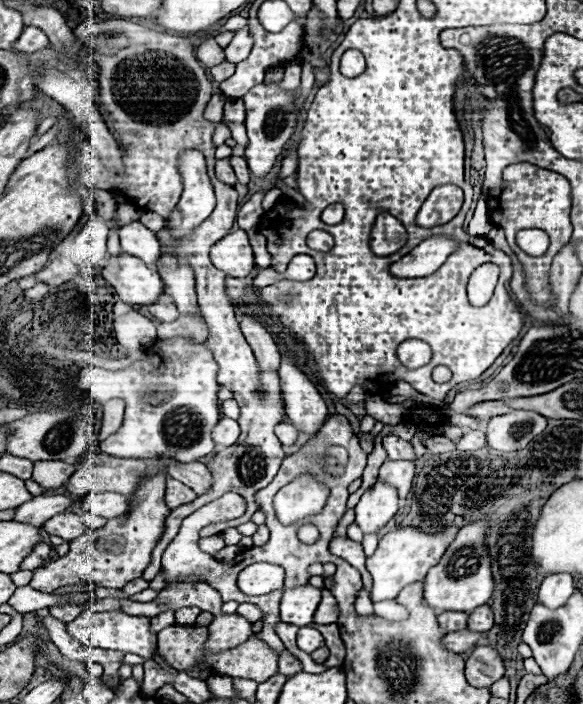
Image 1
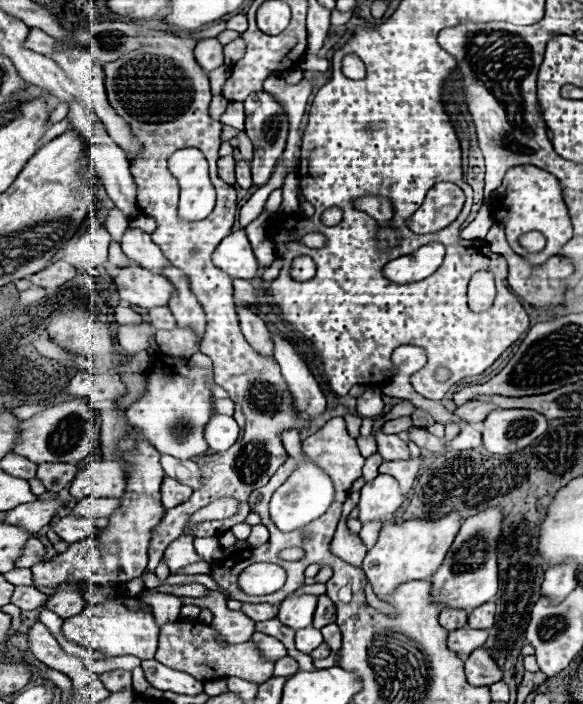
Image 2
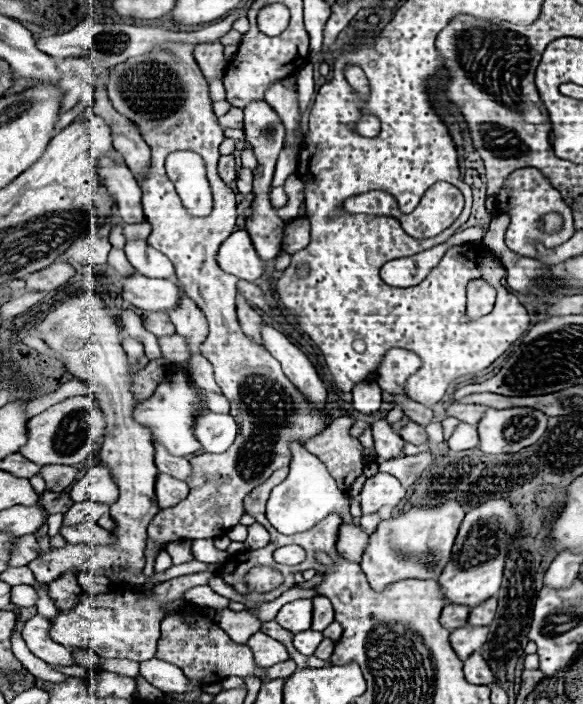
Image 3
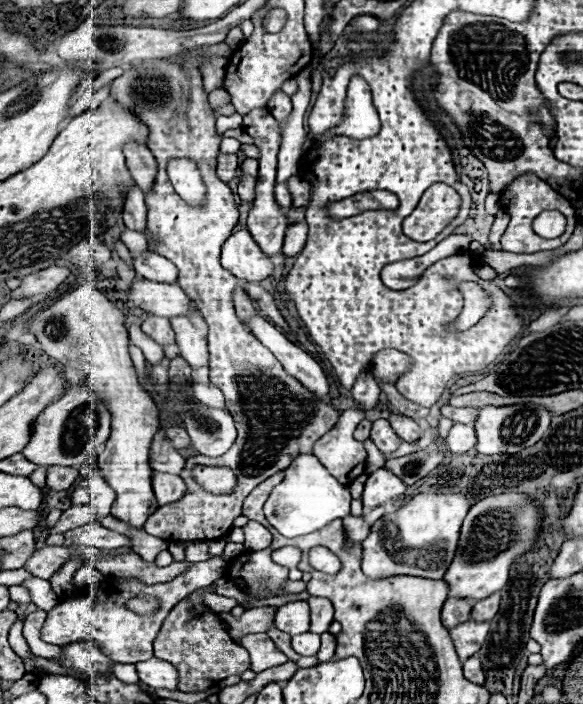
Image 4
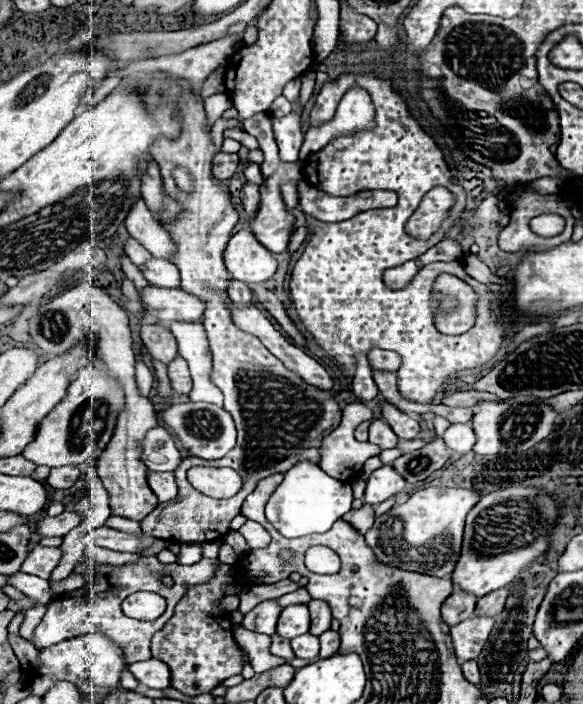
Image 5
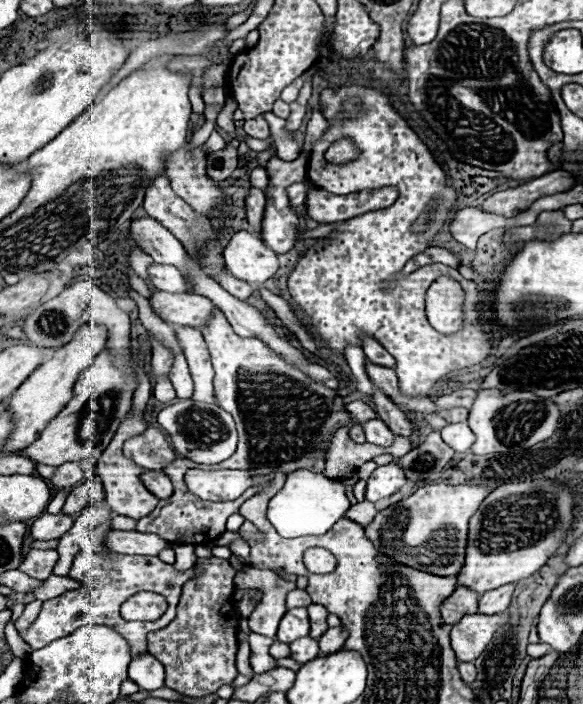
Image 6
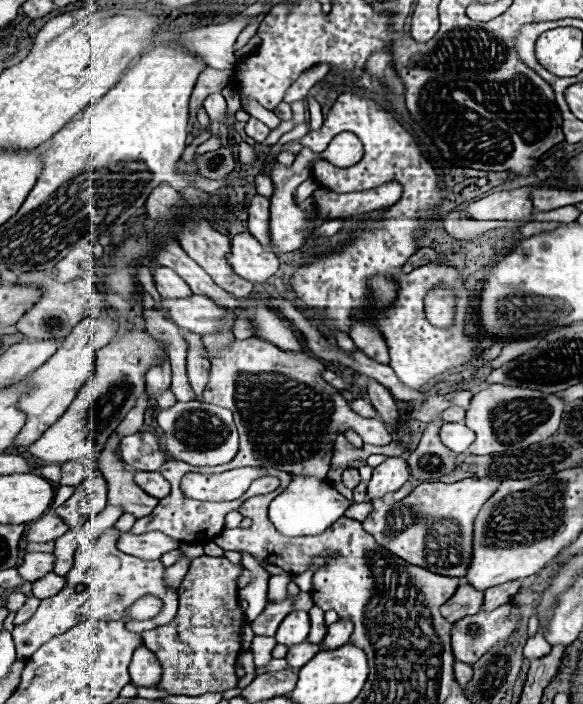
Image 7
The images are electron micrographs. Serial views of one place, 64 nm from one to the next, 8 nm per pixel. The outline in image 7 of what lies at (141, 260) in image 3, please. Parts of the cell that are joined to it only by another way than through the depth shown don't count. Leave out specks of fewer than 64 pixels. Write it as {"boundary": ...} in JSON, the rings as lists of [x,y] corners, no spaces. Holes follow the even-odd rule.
{"boundary":[[[154,266],[152,276],[154,276],[154,284],[156,284],[162,298],[188,298],[188,296],[192,296],[192,290],[188,288],[188,284],[174,270],[168,270],[164,266]]]}

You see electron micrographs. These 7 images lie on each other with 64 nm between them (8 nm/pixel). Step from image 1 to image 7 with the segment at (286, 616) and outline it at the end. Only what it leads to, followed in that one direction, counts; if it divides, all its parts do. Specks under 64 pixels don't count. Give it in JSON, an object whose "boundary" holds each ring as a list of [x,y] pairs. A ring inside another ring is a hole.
{"boundary":[[[294,610],[292,614],[288,614],[288,618],[284,618],[284,622],[280,624],[274,638],[278,640],[278,644],[294,646],[294,644],[306,642],[308,632],[310,632],[308,614],[302,612],[302,610]]]}

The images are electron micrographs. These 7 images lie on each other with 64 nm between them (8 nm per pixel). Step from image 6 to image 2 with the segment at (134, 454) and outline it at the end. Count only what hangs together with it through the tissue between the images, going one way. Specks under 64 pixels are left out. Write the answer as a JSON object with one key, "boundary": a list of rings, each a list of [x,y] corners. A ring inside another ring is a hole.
{"boundary":[[[162,454],[160,464],[162,464],[166,476],[192,486],[194,490],[200,488],[200,468],[196,462],[192,462],[192,460],[180,462],[178,458],[168,458],[168,454]]]}

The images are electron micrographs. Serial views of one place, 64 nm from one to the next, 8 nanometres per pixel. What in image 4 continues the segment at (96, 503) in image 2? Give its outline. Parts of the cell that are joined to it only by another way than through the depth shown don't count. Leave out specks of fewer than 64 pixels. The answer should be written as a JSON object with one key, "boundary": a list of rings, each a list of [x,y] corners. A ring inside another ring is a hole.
{"boundary":[[[72,506],[66,512],[62,512],[60,520],[50,528],[50,534],[64,534],[76,526],[84,526],[92,520],[94,510],[92,506]]]}

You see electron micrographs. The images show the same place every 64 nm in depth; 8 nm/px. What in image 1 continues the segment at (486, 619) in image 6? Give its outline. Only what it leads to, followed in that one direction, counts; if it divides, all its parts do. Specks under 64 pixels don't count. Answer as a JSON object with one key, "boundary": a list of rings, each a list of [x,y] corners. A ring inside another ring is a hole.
{"boundary":[[[458,630],[458,632],[448,632],[444,638],[442,638],[442,644],[450,650],[450,652],[456,652],[456,654],[466,654],[468,650],[476,648],[478,642],[484,638],[486,634],[476,634],[472,630]]]}

